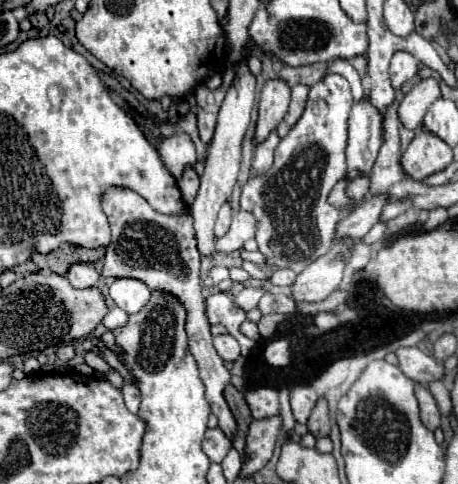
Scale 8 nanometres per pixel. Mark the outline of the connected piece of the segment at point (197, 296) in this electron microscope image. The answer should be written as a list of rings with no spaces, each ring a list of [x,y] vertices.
[[[111,187],[101,197],[103,213],[109,219],[113,239],[107,247],[103,259],[103,275],[105,277],[131,277],[143,281],[149,289],[169,291],[183,301],[187,307],[187,335],[189,349],[197,361],[199,377],[205,385],[205,397],[211,405],[211,411],[219,419],[219,429],[233,439],[237,435],[237,423],[231,415],[231,409],[223,397],[223,389],[229,385],[231,373],[227,371],[223,359],[217,355],[213,347],[213,335],[209,331],[209,321],[205,315],[205,299],[201,295],[199,283],[199,251],[195,241],[193,217],[191,215],[163,215],[155,211],[139,193],[127,187]]]

